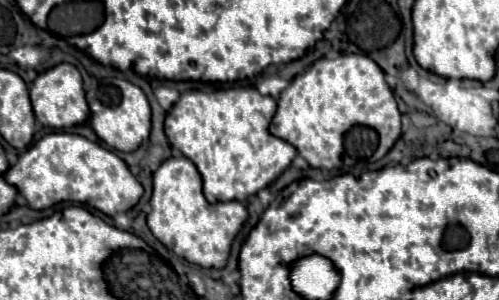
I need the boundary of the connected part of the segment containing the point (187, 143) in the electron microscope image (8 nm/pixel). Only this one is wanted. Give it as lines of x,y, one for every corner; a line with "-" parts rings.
223,88
213,92
183,92
179,102
167,114
165,134
173,148
181,150
191,162
195,162
197,170
203,176
205,198
211,204
231,200
247,202
249,196
267,188
293,162
293,158
297,156
297,148
269,132
269,122
275,114
275,108
275,98
263,96
255,88

